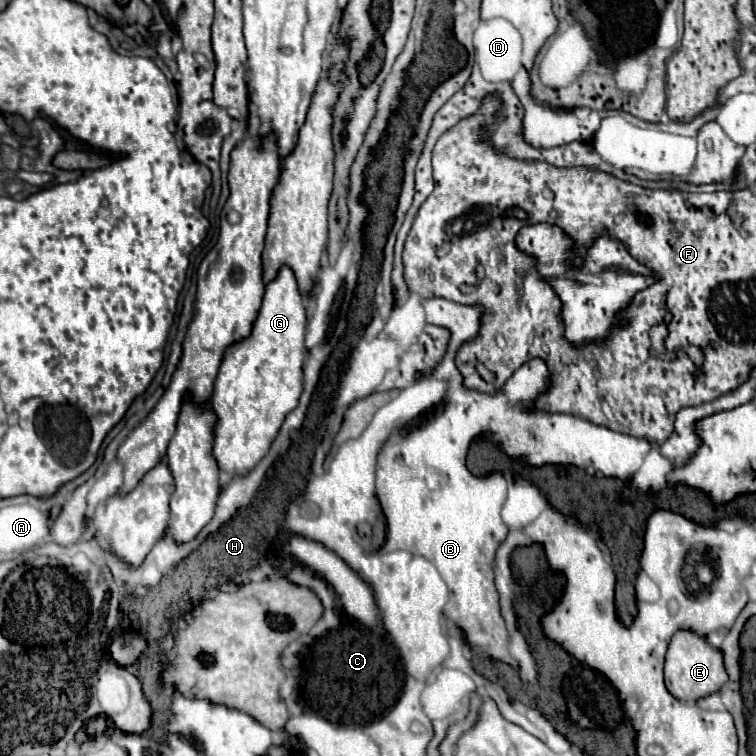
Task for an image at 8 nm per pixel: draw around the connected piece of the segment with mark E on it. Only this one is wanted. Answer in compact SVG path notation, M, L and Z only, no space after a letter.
M678 631L668 647L666 663L664 663L664 681L666 689L678 699L678 701L698 701L702 697L708 697L728 681L722 653L716 651L706 643L704 637L698 637L690 631Z

